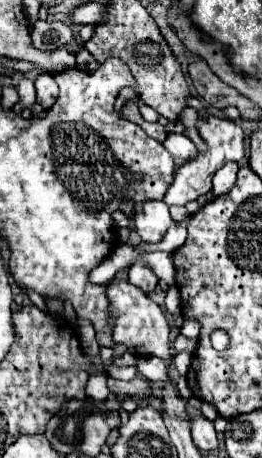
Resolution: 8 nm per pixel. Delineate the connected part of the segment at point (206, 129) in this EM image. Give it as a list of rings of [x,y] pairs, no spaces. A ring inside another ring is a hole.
[[[206,115],[206,117],[198,117],[198,133],[206,143],[206,151],[198,151],[198,155],[194,159],[188,159],[184,165],[180,165],[176,169],[176,179],[170,185],[170,191],[164,195],[164,201],[172,207],[172,205],[186,205],[188,201],[198,199],[200,195],[208,193],[212,189],[212,177],[218,171],[218,167],[222,167],[226,161],[234,161],[234,159],[242,159],[244,157],[244,131],[240,125],[236,125],[230,119],[220,119],[214,115]]]

